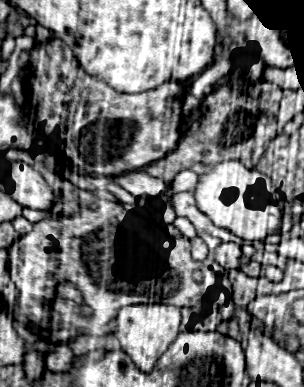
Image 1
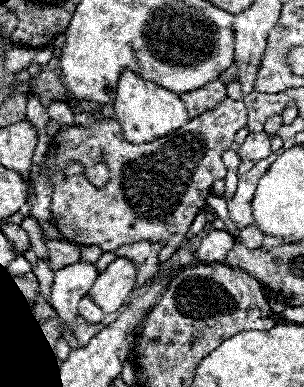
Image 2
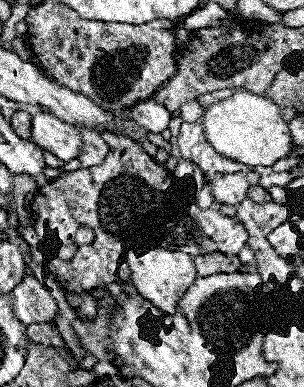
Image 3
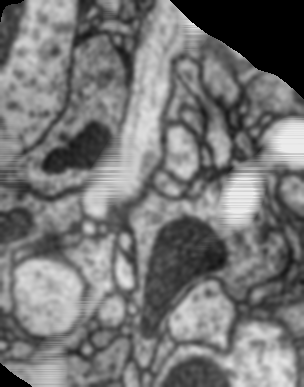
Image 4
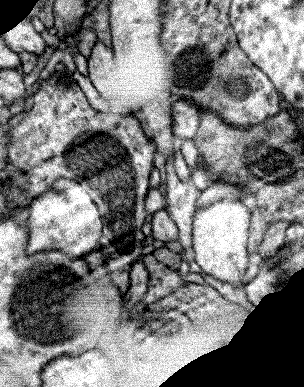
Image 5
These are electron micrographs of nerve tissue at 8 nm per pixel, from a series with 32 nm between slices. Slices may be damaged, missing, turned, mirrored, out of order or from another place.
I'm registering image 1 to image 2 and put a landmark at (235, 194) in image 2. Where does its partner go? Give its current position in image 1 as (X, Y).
(188, 221)

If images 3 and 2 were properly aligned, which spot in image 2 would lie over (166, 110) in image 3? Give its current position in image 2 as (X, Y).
(231, 247)

